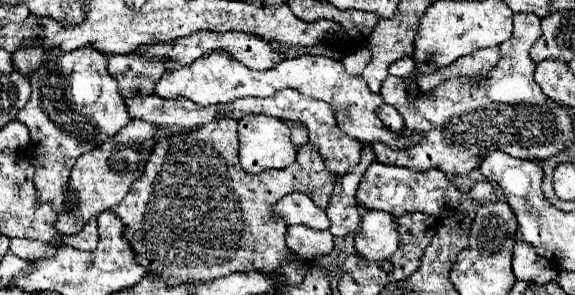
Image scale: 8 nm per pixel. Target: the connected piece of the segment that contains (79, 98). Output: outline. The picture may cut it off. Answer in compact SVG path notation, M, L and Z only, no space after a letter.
M82 47L72 53L62 53L58 57L44 55L42 65L30 75L32 81L32 95L20 115L16 117L30 129L30 145L26 147L24 155L34 165L34 185L36 185L36 201L50 203L56 215L68 211L68 175L82 153L94 151L100 143L108 137L114 137L130 119L124 107L124 97L118 91L118 83L108 73L108 59L94 47Z

